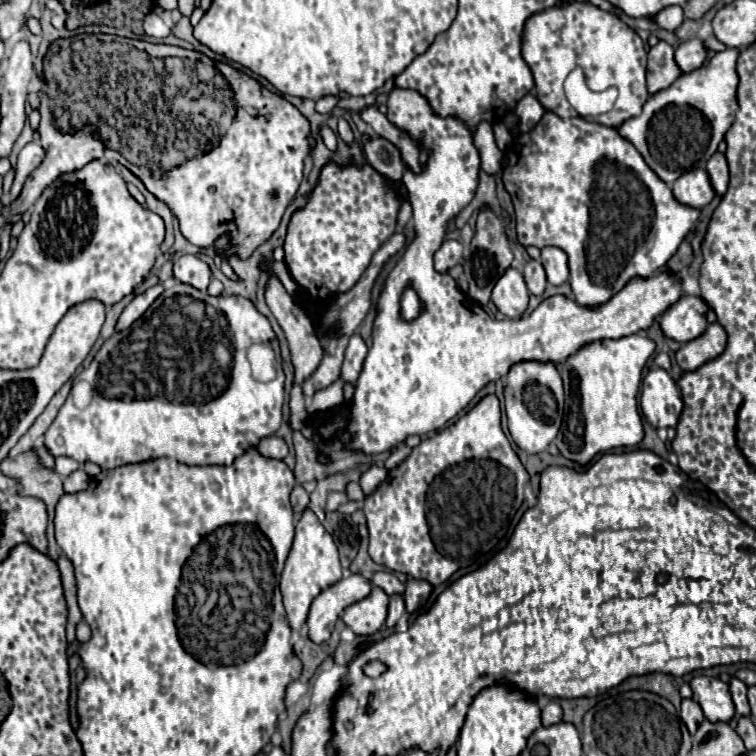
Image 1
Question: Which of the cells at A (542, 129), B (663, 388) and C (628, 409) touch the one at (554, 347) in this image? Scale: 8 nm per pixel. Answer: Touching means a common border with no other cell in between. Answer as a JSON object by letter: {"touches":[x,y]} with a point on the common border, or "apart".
{"A":{"touches":[613,295]},"B":"apart","C":{"touches":[598,340]}}

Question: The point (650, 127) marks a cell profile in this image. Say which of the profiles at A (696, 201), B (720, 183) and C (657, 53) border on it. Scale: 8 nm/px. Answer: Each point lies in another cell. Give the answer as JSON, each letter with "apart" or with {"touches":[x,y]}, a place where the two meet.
{"A":{"touches":[687,171]},"B":{"touches":[710,157]},"C":{"touches":[669,85]}}

